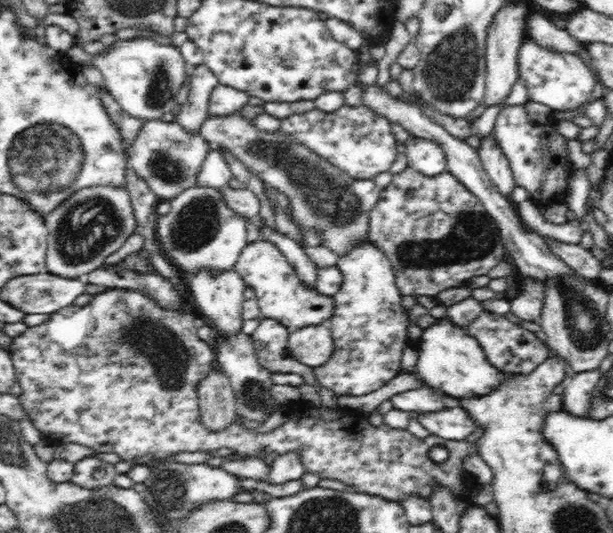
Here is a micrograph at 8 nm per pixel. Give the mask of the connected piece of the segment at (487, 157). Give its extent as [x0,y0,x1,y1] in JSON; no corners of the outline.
[476,131,518,201]

